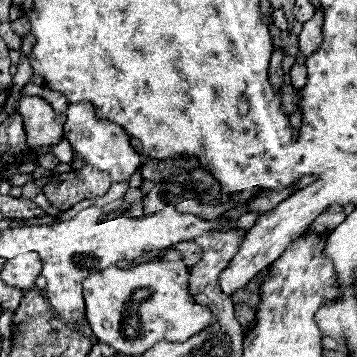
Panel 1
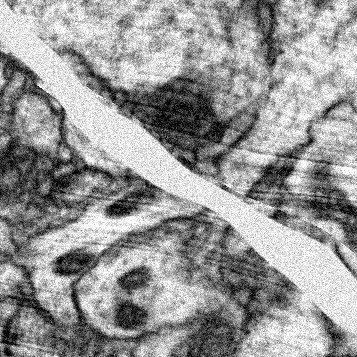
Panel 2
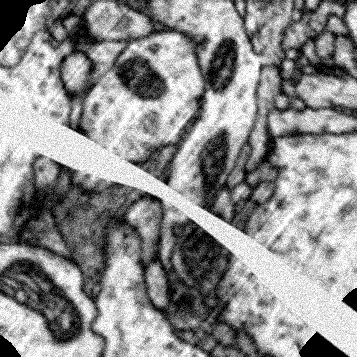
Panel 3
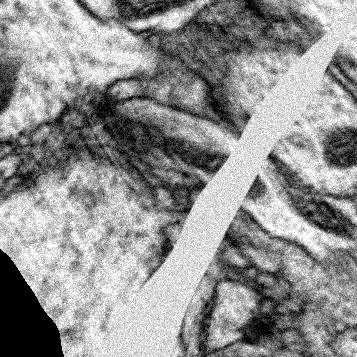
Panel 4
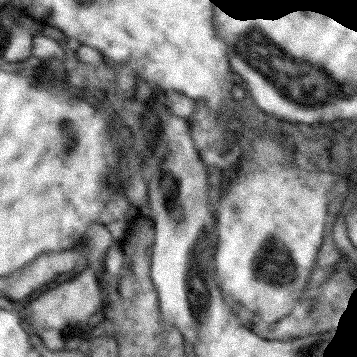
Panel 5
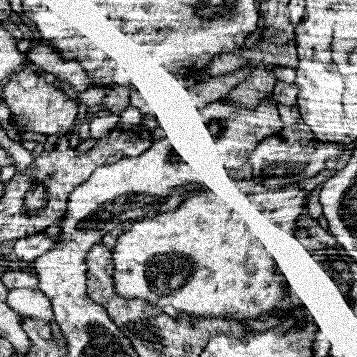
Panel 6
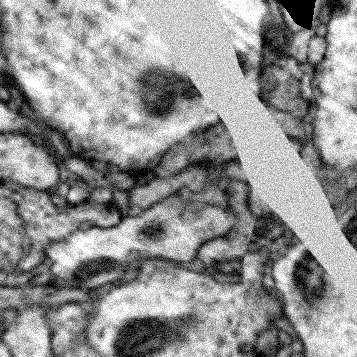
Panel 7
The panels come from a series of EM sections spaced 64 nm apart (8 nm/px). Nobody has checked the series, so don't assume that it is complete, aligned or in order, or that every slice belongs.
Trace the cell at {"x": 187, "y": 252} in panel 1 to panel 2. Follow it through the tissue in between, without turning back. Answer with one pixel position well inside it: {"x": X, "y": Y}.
{"x": 181, "y": 227}

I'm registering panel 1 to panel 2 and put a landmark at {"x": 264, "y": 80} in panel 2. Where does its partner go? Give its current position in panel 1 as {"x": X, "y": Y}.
{"x": 286, "y": 157}

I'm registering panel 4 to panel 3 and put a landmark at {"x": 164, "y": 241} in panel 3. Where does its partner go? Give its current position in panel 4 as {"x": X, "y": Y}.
{"x": 163, "y": 106}

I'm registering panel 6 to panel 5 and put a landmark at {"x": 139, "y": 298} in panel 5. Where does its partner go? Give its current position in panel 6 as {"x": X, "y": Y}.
{"x": 73, "y": 168}

